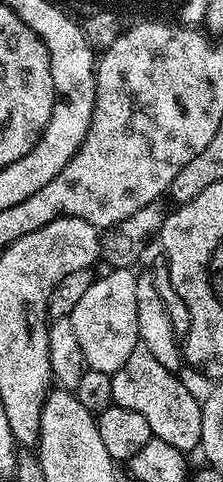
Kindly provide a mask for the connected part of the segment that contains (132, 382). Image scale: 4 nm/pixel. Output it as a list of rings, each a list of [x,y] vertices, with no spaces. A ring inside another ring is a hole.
[[[137,346],[112,377],[114,404],[140,413],[147,420],[147,425],[151,425],[153,438],[162,439],[184,453],[196,452],[200,448],[202,400],[196,399],[189,392],[188,385],[177,380],[174,372],[163,369],[163,365],[159,365],[145,347]]]

